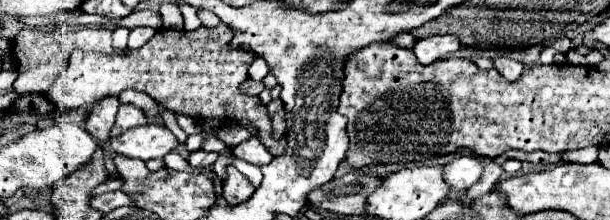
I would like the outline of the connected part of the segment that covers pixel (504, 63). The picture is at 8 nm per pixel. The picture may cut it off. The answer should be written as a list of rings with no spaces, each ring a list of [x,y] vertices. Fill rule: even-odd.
[[[495,56],[495,58],[491,58],[493,60],[493,68],[495,70],[499,70],[507,80],[517,80],[519,78],[519,74],[523,72],[523,64],[521,62],[517,62],[517,60],[513,60],[513,58],[505,58],[505,56]]]

